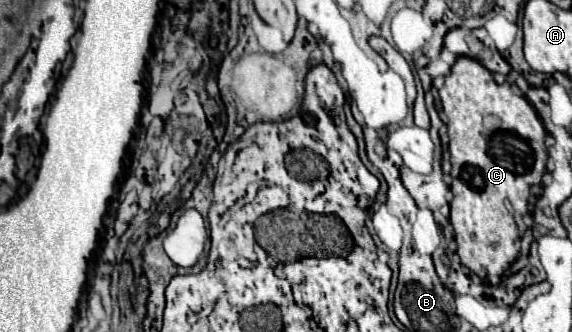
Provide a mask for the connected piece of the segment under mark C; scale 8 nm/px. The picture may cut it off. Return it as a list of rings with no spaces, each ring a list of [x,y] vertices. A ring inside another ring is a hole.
[[[458,56],[458,60],[454,62],[444,86],[440,88],[440,100],[442,112],[448,118],[448,148],[452,154],[450,190],[454,194],[454,200],[450,202],[450,222],[454,226],[456,252],[462,264],[482,280],[486,276],[498,278],[502,276],[504,268],[512,264],[520,254],[520,240],[526,230],[524,214],[528,212],[530,186],[540,184],[546,174],[546,128],[530,102],[512,84],[498,84],[488,68],[468,56]]]

